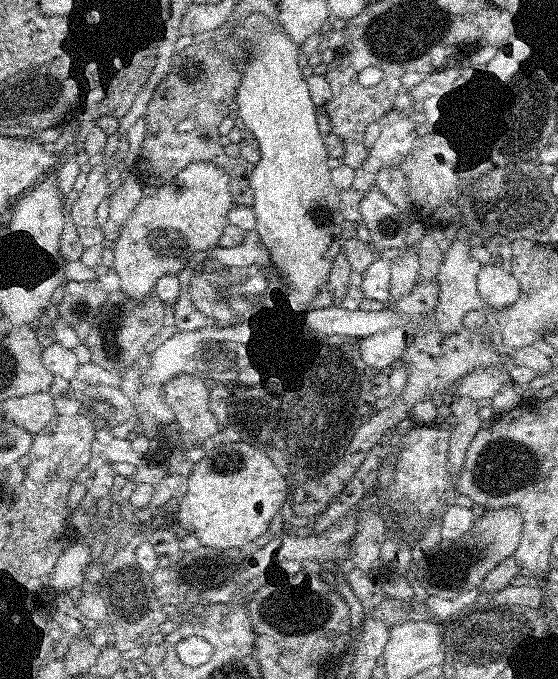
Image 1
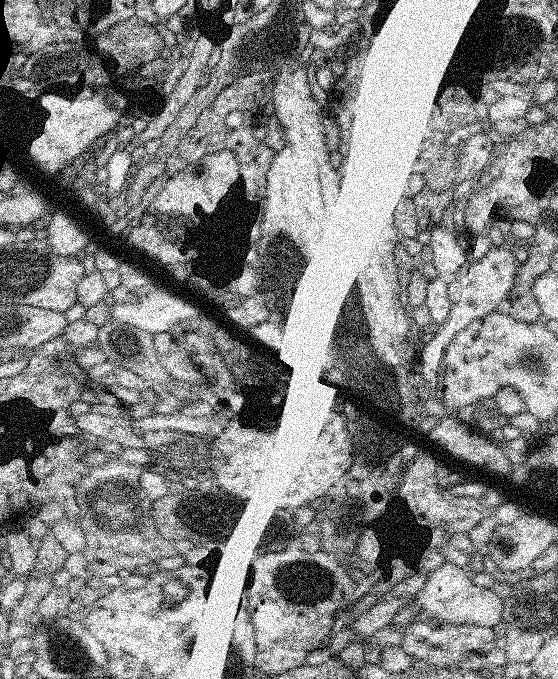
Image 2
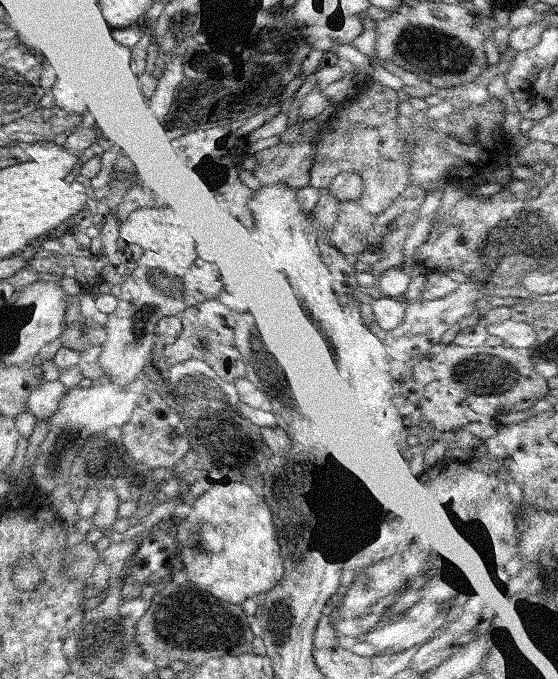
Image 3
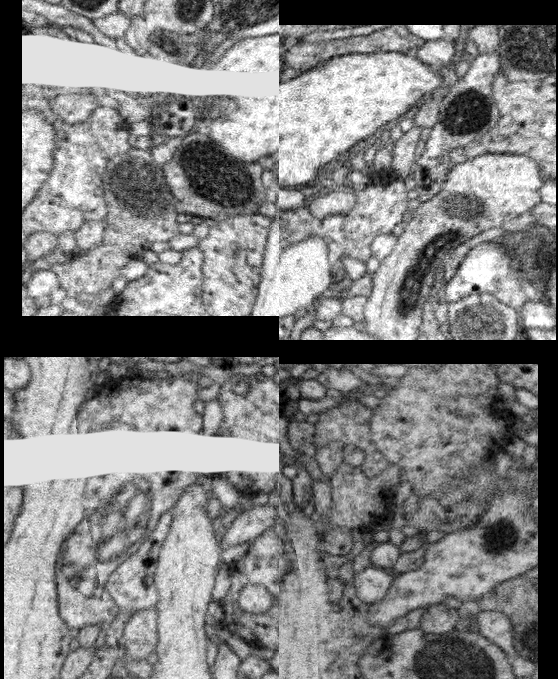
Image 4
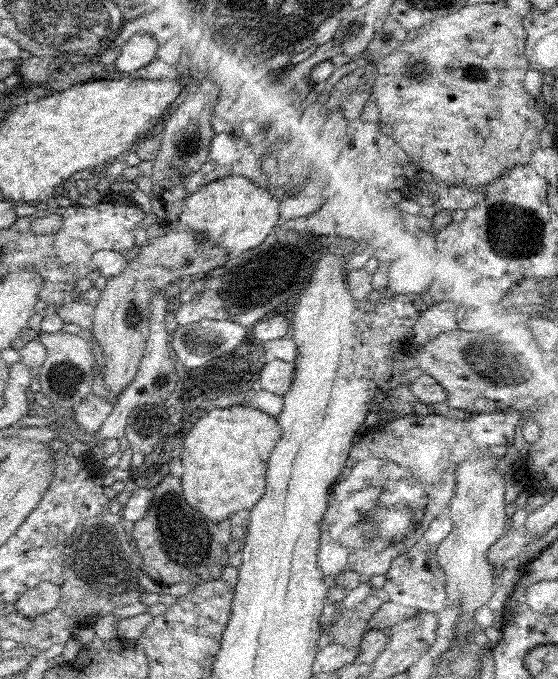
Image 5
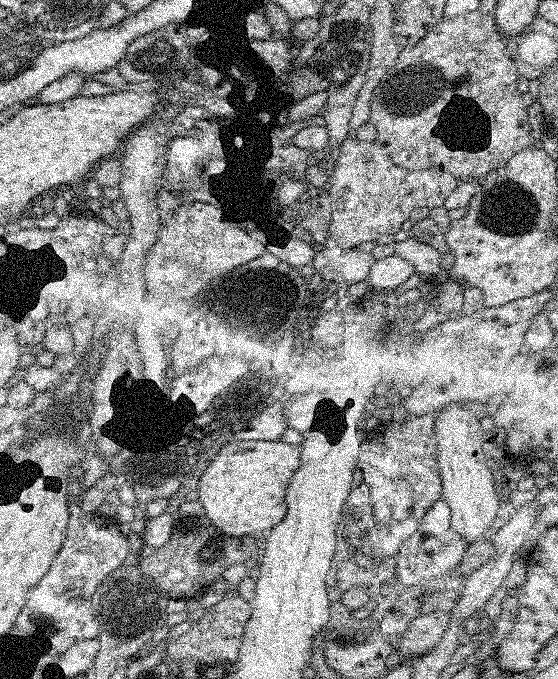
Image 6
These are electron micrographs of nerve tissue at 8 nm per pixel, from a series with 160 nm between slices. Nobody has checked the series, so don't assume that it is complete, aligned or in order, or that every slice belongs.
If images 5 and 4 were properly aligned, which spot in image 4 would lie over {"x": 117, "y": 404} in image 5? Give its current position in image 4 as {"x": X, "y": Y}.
{"x": 134, "y": 20}

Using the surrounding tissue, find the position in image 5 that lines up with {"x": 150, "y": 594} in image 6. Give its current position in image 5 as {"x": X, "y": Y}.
{"x": 126, "y": 566}

